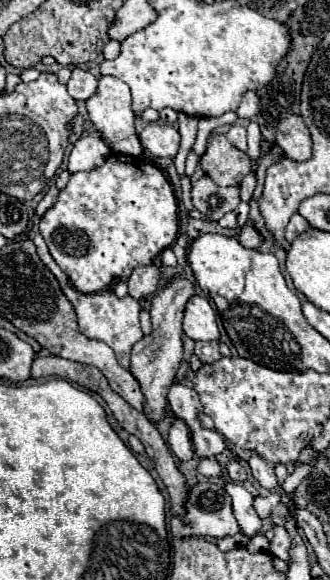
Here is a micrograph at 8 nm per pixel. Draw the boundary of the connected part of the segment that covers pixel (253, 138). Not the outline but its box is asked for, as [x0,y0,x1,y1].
[246,122,262,160]

